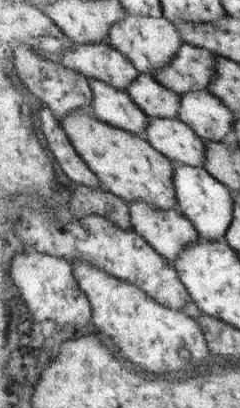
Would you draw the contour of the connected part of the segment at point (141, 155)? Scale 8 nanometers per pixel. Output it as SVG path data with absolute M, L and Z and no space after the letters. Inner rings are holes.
M77 109L67 117L63 126L71 137L76 150L90 164L90 168L102 179L103 187L130 203L144 201L155 209L180 209L176 185L177 163L159 151L149 140L105 123L93 109Z

